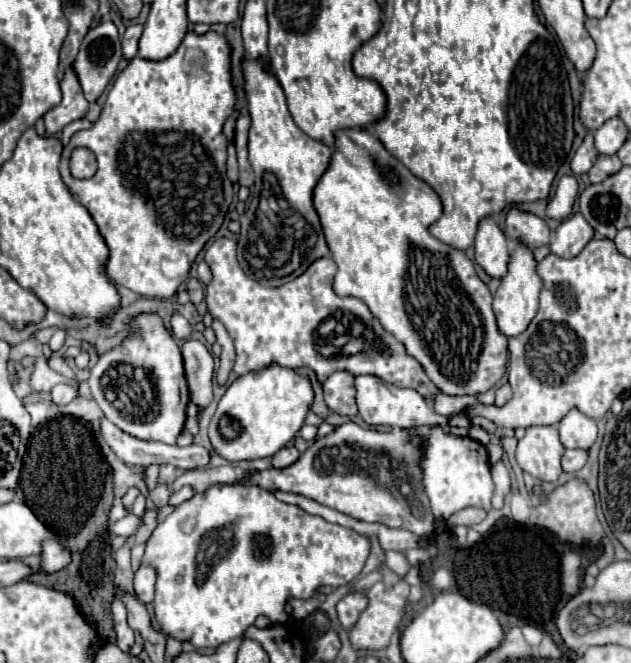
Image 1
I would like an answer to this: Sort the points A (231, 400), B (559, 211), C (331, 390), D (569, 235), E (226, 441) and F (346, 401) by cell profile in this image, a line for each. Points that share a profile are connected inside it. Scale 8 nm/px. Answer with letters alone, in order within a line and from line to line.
A E
B
C F
D

